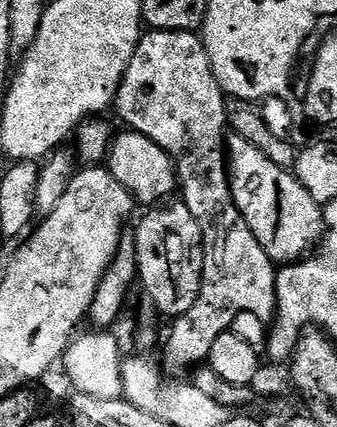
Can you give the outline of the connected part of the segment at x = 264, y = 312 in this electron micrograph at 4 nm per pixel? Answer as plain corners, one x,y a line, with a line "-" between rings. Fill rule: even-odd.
154,31
142,34
139,45
135,49
135,53
131,57
131,65
127,65
127,73
123,77
123,81
117,90
117,98
115,100
115,112
119,118
125,122
126,128
143,133
147,137
151,137
151,141
155,141
155,145
159,145
168,153
177,168
177,183
179,184
179,195
183,200
185,207
191,209
191,217
195,217
195,221
199,221
201,226
201,239
205,243
205,260
203,261
203,273
201,274
201,292
195,301
195,305
191,305
191,309
187,309
187,313
176,316
172,320
173,328
169,331
169,340
165,343
165,363
163,367
170,376
181,377
185,370
196,369
208,360
211,353
211,345
215,345
215,337
219,337
224,331
232,328
235,317
239,317
239,313
255,313
255,317
266,321
272,320
277,313
277,272
271,257
267,257
267,253
263,249
263,245
259,245
259,241
255,241
255,233
251,233
251,229
247,225
247,221
243,221
243,213
239,213
239,209
235,203
235,197
229,188
229,161
227,158
227,96
221,89
221,84
217,78
213,76
213,66
209,60
209,54
205,48
205,40
200,34
192,31

